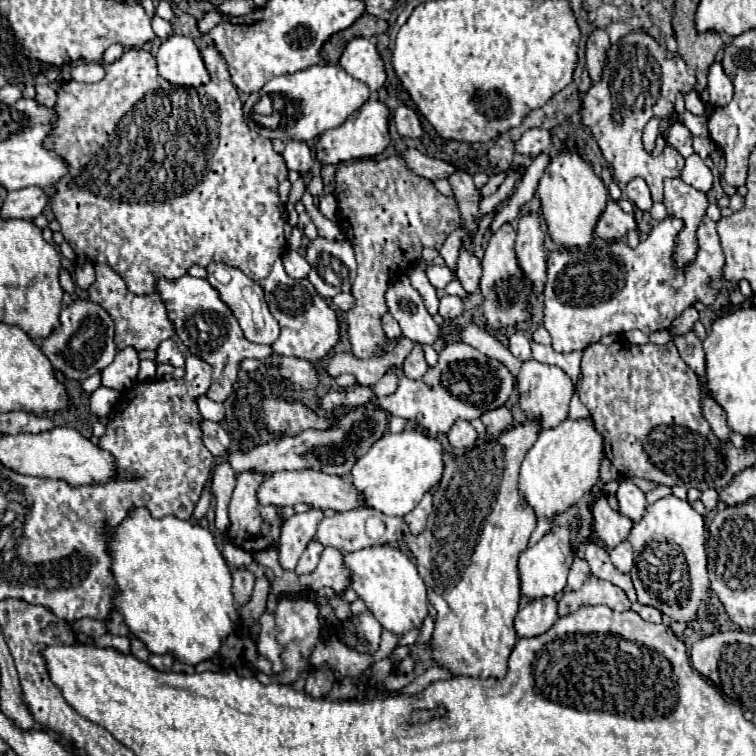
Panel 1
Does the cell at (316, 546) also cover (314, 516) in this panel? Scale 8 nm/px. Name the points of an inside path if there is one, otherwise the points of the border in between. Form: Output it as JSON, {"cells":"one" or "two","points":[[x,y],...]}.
{"cells":"two","points":[[294,571],[297,567],[298,561],[300,560],[300,557],[303,555],[303,552],[307,549],[307,546],[315,539]]}

